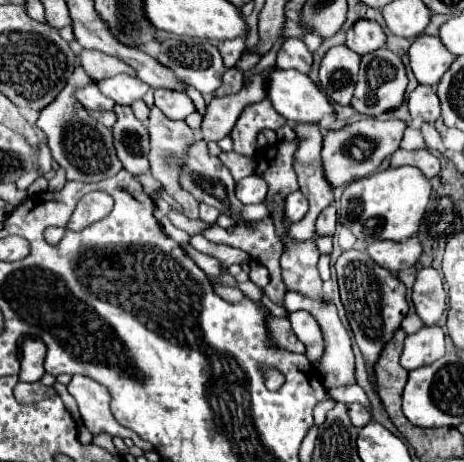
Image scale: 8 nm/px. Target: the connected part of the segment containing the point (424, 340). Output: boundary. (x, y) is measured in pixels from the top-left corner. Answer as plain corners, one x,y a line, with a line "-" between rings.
423,326
417,334
405,338
405,348
401,354
401,366
405,370
415,370
433,364
445,356
445,334
439,326

